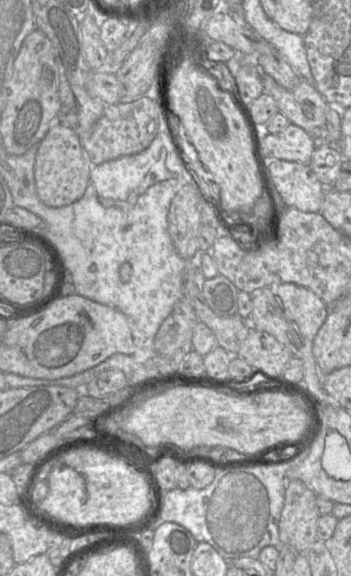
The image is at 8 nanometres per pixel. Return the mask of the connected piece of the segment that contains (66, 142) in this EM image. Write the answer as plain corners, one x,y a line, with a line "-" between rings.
57,124
39,142
34,179
39,199
49,207
63,207
78,201
85,193
91,166
79,135
72,129

